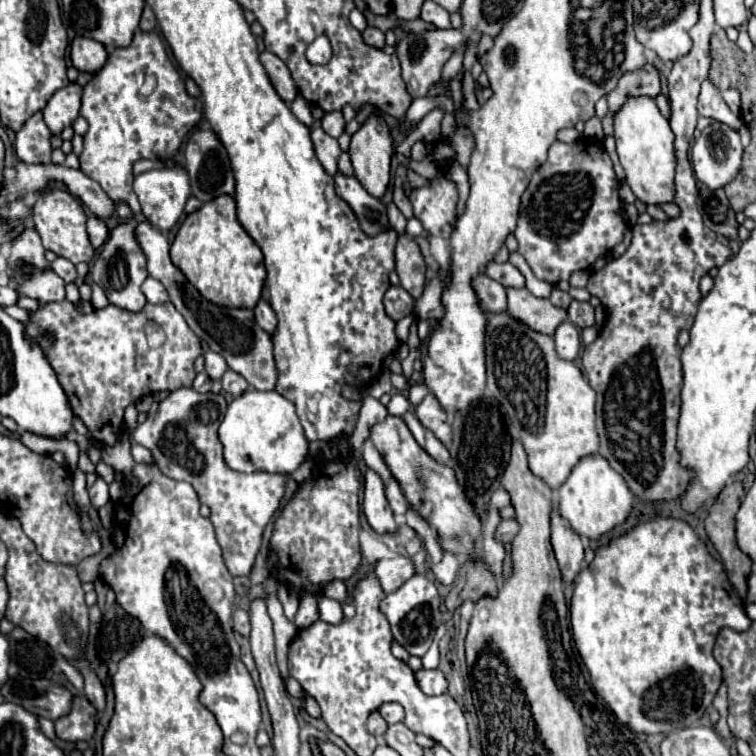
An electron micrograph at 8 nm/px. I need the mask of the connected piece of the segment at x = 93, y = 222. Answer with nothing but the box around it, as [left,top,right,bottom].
[87,216,109,248]

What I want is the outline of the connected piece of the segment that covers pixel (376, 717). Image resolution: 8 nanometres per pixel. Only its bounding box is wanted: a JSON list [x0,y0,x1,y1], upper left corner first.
[367,712,387,738]

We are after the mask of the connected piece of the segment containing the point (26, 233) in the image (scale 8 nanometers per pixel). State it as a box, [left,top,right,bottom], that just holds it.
[9,228,49,266]

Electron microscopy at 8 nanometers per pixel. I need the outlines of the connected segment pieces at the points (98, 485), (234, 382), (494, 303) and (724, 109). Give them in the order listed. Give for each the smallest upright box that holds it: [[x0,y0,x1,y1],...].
[[89,478,109,502],[221,370,249,398],[473,274,507,314],[699,78,744,131]]

